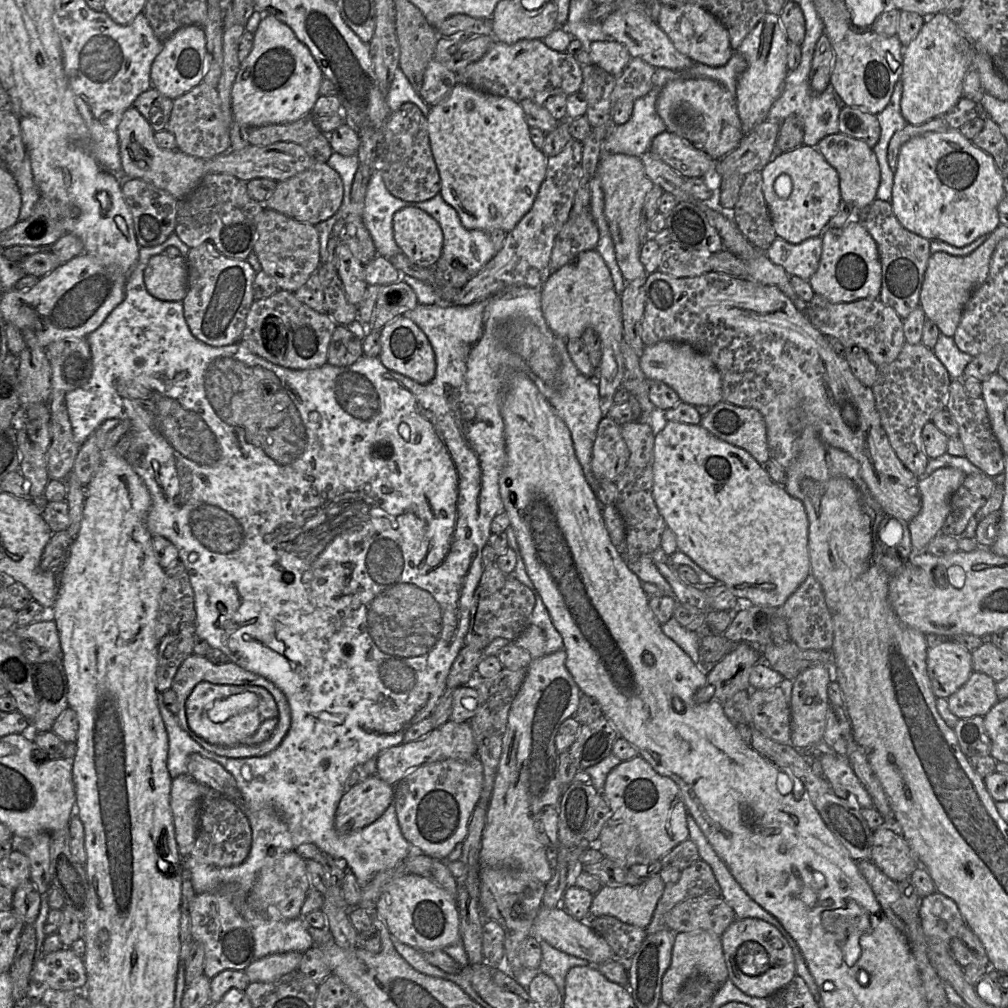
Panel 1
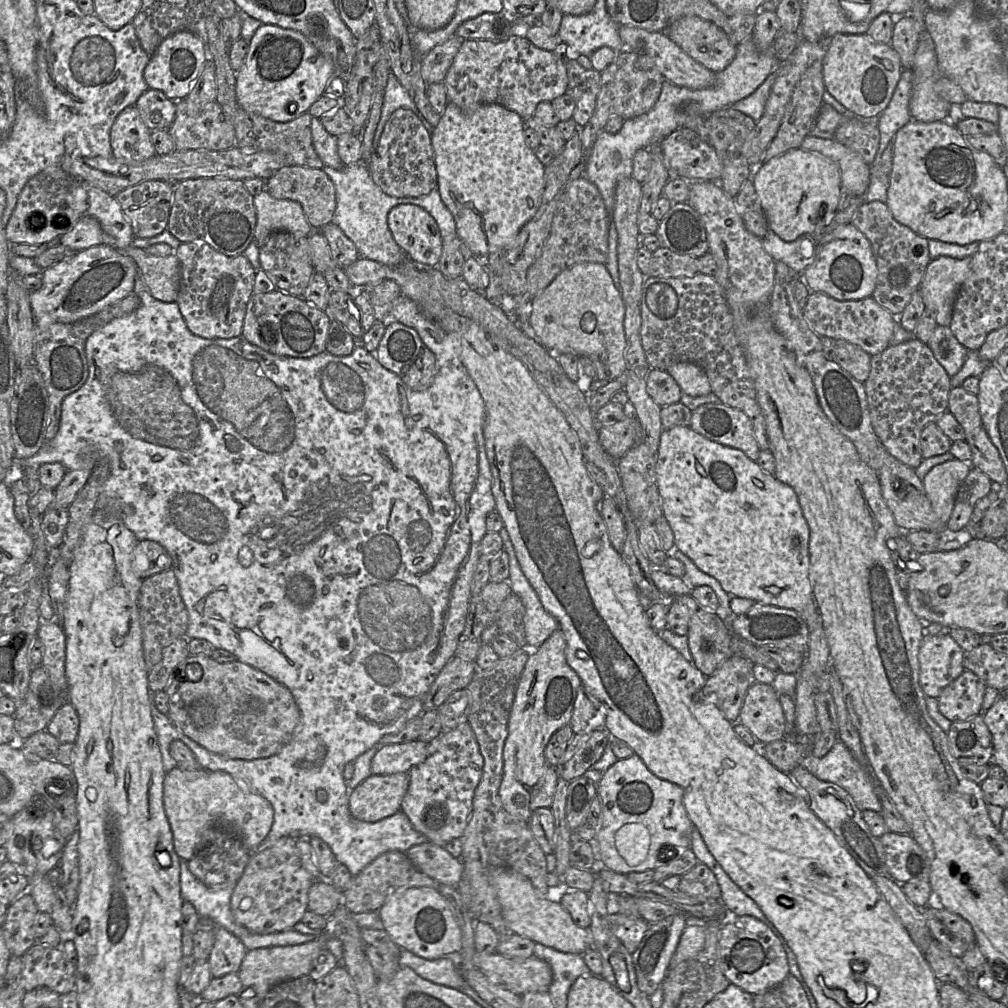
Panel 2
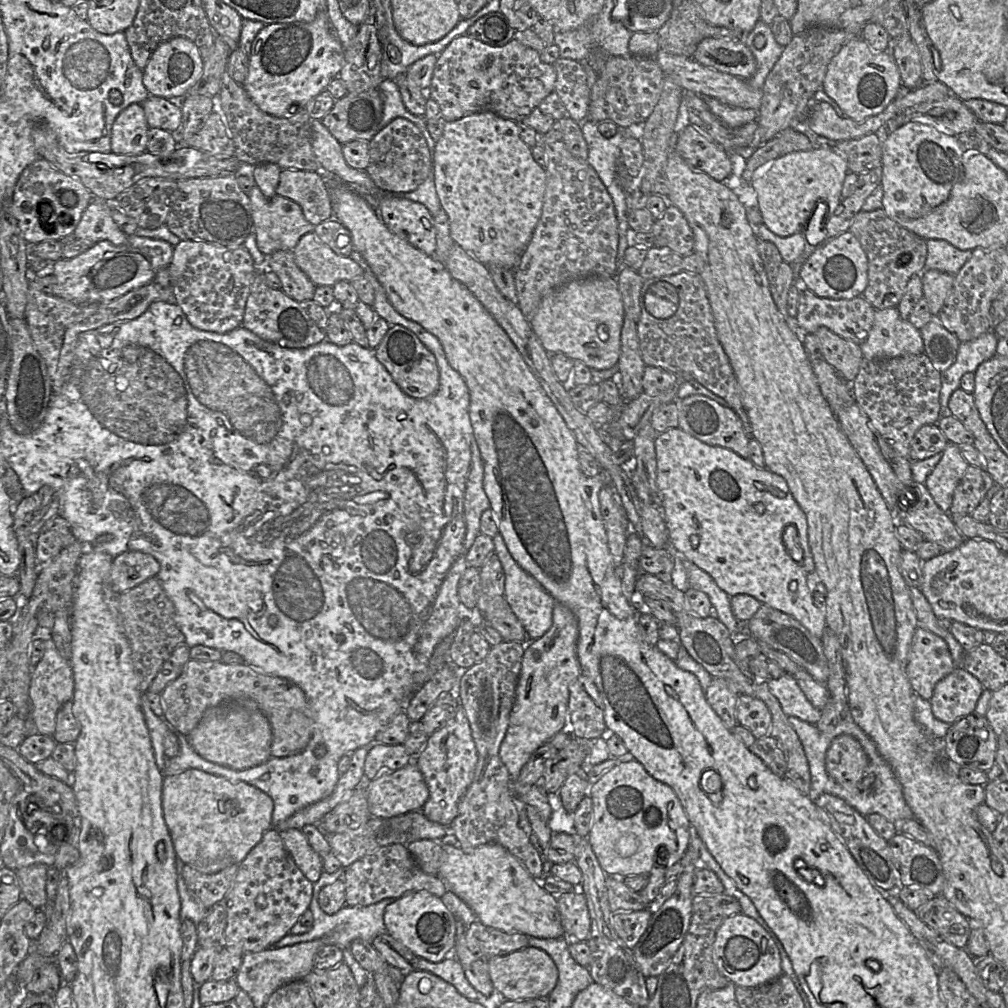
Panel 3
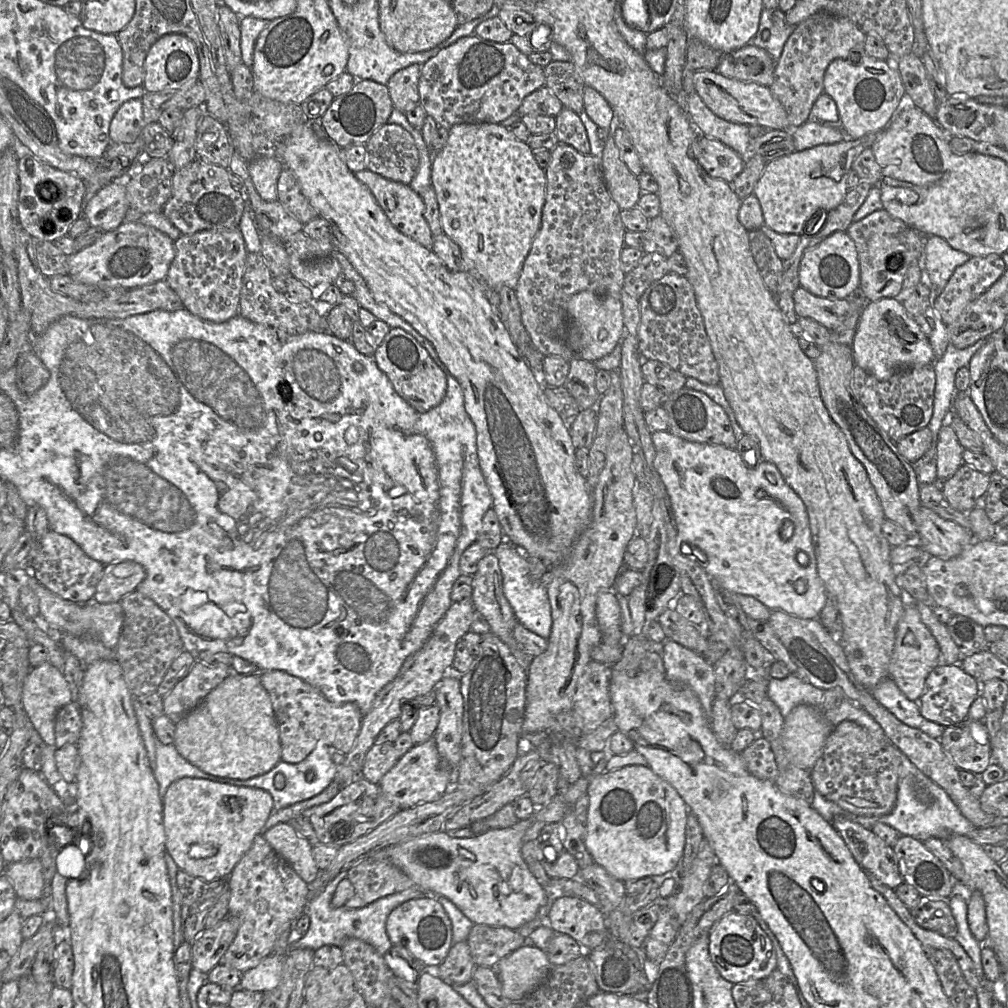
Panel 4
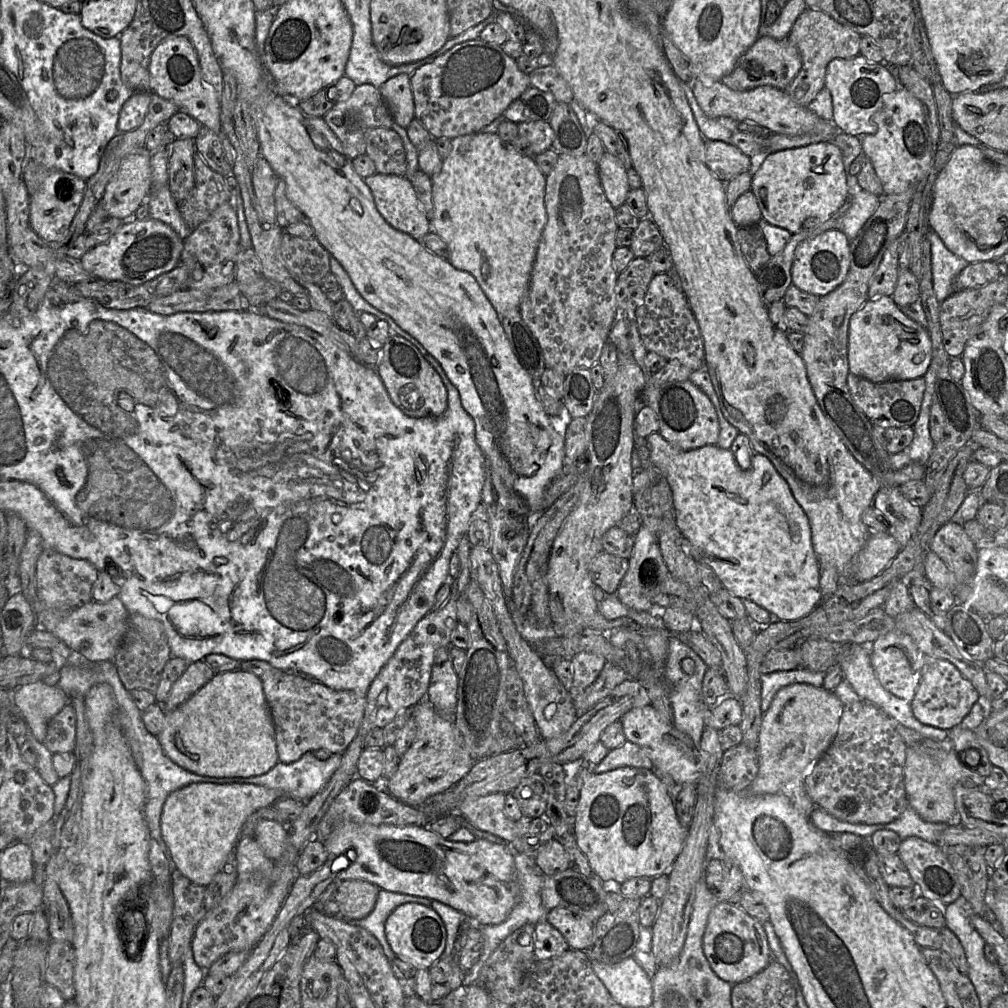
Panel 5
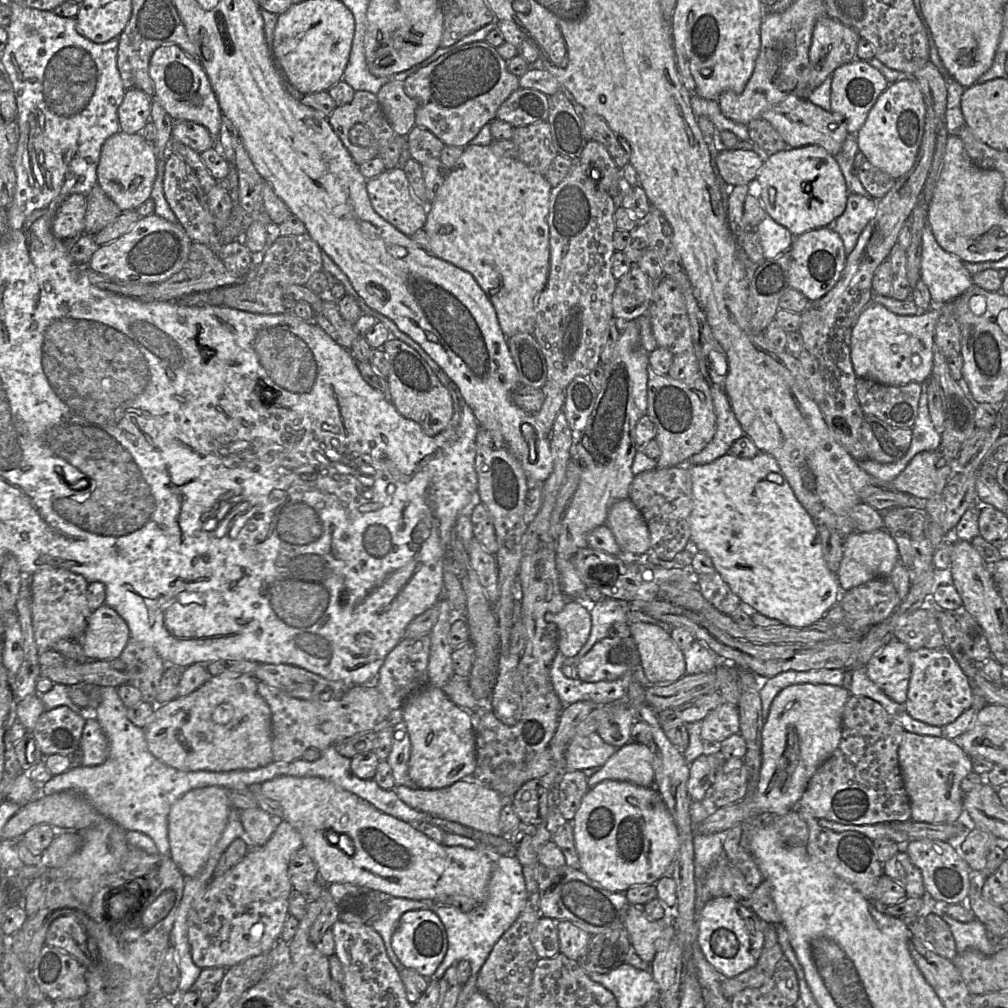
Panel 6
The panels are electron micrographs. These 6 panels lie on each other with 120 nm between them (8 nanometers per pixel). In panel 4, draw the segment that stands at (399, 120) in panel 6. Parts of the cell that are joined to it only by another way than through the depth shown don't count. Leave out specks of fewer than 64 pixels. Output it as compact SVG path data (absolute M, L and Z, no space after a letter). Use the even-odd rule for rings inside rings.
M420 64L409 65L393 74L386 84L393 107L403 113L413 110L419 104L421 69Z

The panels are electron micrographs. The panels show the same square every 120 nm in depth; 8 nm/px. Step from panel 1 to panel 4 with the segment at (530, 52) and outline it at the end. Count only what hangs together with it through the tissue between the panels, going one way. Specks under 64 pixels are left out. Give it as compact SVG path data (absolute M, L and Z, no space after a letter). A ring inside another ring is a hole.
M471 35L458 39L450 46L427 60L421 69L418 84L419 104L426 115L431 116L438 127L449 130L461 123L496 123L516 113L523 99L535 90L545 86L543 67L532 63L510 41L499 43Z

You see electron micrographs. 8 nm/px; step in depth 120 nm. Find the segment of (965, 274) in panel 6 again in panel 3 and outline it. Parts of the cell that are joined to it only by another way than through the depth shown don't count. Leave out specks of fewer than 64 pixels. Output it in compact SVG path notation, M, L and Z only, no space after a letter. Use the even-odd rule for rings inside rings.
M929 239L925 270L939 270L955 276L971 257L971 250L959 250L947 241Z

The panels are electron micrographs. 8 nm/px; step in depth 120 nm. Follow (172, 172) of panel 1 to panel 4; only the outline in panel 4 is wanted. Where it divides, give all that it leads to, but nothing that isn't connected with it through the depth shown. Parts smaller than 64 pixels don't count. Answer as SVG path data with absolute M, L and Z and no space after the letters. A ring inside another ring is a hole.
M129 100L121 105L111 121L110 143L133 143L144 126L142 100Z

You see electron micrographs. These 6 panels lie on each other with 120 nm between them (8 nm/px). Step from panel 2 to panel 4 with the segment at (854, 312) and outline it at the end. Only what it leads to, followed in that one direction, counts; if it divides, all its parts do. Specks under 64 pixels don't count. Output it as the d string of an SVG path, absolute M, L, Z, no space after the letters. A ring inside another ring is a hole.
M801 286L792 293L792 297L798 318L811 318L829 331L843 323L850 309L847 299L831 300L814 296Z

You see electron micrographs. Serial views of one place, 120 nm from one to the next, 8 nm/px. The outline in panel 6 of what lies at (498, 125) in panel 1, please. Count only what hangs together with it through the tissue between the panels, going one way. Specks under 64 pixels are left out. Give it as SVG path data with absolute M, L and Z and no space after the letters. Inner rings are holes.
M468 144L464 147L464 151L455 166L449 170L434 201L428 205L427 219L423 229L427 233L430 241L430 254L469 272L474 277L494 306L500 328L506 339L518 333L529 333L533 335L534 332L537 300L546 286L550 268L548 214L551 190L552 186L543 175L532 171L520 160L498 156L494 154L490 145L481 146Z

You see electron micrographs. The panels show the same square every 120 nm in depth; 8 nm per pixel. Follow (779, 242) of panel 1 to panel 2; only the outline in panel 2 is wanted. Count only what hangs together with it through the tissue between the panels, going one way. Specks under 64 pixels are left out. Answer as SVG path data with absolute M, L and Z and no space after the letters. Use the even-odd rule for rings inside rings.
M772 231L762 239L764 250L775 261L781 261L799 274L813 263L821 237L805 234L792 242L785 242Z

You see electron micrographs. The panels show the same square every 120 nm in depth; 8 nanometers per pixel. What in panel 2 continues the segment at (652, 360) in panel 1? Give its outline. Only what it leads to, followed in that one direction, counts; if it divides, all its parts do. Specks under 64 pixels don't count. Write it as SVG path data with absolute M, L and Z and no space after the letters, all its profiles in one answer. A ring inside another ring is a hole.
M676 363L671 365L666 372L673 377L681 391L691 397L706 396L711 393L705 372L696 364Z

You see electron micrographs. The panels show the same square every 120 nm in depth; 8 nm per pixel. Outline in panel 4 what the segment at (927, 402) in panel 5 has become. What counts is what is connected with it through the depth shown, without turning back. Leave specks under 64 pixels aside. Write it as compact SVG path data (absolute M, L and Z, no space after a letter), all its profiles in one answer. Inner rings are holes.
M980 339L975 344L958 349L949 344L944 355L936 359L933 368L936 375L936 386L934 392L934 407L932 418L927 427L932 432L932 445L930 449L916 462L911 463L917 473L920 468L935 460L936 443L938 433L943 425L946 424L946 417L953 409L953 402L959 391L955 385L955 376L962 367L968 367L973 355L985 344L986 339Z

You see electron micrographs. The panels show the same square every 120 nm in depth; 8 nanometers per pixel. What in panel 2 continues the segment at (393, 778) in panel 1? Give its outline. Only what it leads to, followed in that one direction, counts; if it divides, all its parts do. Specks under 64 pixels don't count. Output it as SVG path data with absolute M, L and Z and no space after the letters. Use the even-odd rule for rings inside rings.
M418 739L404 744L379 745L371 760L371 773L375 775L408 773L413 766L425 760L427 749L428 743Z

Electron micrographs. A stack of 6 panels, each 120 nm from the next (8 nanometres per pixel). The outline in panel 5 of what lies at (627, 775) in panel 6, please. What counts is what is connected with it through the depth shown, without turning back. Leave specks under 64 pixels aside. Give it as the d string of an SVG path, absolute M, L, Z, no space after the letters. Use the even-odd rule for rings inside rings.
M626 740L621 747L610 750L592 770L594 773L602 774L623 767L642 768L649 771L654 769L643 749Z

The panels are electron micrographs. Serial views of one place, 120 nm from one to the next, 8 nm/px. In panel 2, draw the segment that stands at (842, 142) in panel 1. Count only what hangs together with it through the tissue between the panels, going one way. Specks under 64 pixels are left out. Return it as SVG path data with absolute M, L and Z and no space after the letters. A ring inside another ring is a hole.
M807 136L801 143L801 149L817 152L837 164L840 170L841 187L852 194L852 197L863 197L870 183L870 165L855 152L851 151L835 139L820 139Z

